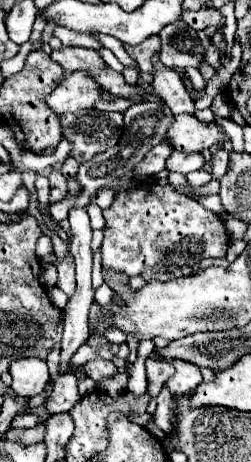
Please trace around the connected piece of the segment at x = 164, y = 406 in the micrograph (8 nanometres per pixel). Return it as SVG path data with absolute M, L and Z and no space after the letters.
M162 387L160 395L156 397L156 413L154 413L154 423L158 425L158 429L162 429L166 435L172 431L172 419L174 419L174 401L172 395L166 387Z

